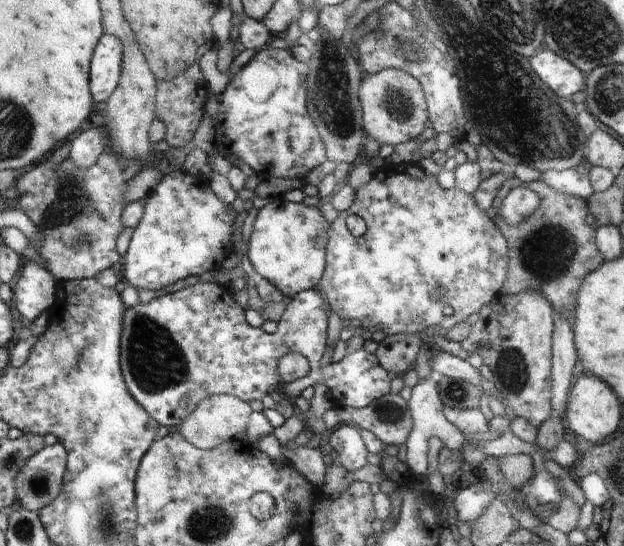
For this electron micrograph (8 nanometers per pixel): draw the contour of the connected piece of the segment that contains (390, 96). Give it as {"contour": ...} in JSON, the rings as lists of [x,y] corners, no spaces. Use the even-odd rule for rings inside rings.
{"contour":[[[388,68],[374,75],[363,74],[358,88],[358,97],[363,111],[363,128],[367,138],[375,139],[380,145],[397,146],[420,135],[426,125],[428,113],[422,93],[422,83],[403,70]]]}

